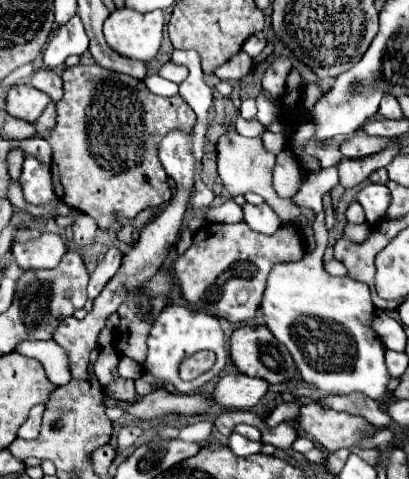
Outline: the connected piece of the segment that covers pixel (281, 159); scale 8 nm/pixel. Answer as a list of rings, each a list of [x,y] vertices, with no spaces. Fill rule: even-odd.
[[[290,149],[278,153],[278,161],[273,170],[273,187],[280,197],[292,197],[300,189],[304,181],[304,173],[298,167],[296,157]]]

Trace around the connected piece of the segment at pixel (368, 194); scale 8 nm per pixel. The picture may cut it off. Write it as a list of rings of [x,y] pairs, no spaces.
[[[368,183],[356,193],[356,199],[360,201],[360,205],[366,211],[366,221],[370,225],[378,225],[380,221],[386,219],[386,209],[390,207],[392,195],[386,185]]]

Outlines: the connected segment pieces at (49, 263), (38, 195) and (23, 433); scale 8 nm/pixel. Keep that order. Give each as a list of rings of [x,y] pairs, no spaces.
[[[42,233],[36,239],[14,243],[12,255],[20,269],[52,269],[60,263],[62,255],[66,253],[66,245],[60,235],[56,233]]]
[[[36,157],[24,159],[20,185],[24,191],[24,199],[30,205],[48,205],[48,203],[58,199],[54,193],[54,181],[52,181],[50,165],[42,163]]]
[[[38,403],[38,405],[32,407],[28,421],[26,421],[26,423],[20,427],[20,431],[18,431],[18,437],[22,437],[22,439],[36,439],[36,437],[38,437],[42,411],[44,411],[44,405],[42,405],[42,403]]]

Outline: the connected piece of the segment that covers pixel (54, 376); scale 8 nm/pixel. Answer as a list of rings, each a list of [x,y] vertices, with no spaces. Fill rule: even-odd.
[[[22,341],[16,345],[14,351],[24,357],[38,359],[54,385],[66,385],[70,381],[68,357],[56,341]]]

